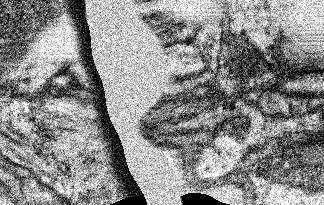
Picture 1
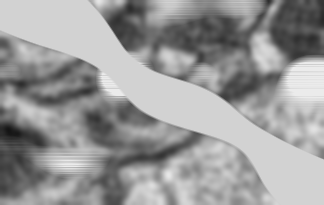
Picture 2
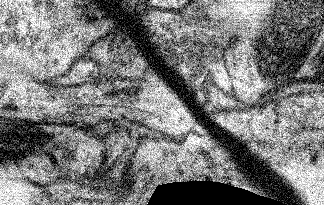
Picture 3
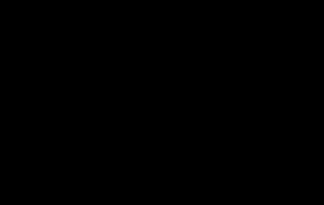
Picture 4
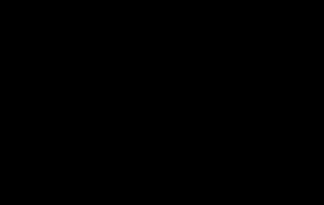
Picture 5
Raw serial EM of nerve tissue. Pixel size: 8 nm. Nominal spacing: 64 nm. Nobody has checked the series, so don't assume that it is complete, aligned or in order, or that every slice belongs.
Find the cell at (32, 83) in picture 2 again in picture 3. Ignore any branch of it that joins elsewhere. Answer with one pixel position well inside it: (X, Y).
(84, 73)

